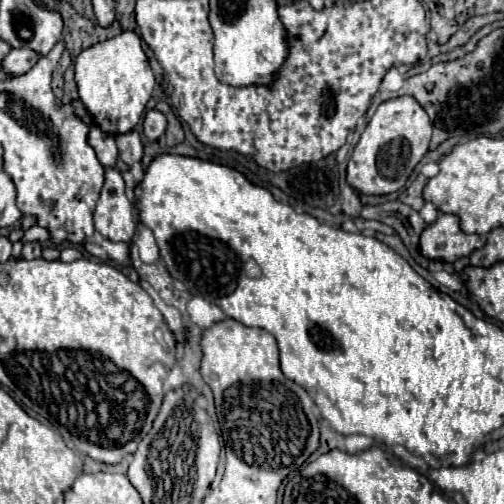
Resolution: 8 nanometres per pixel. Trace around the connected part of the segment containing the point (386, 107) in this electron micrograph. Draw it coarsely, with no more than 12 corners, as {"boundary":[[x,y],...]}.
{"boundary":[[411,96],[367,122],[347,182],[391,194],[429,150],[431,120]]}

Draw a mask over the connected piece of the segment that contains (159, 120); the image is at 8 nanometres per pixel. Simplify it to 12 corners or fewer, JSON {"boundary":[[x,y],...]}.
{"boundary":[[149,110],[143,120],[145,136],[153,142],[167,130],[159,110]]}

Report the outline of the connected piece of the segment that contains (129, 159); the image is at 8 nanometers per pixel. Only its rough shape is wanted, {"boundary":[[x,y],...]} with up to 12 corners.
{"boundary":[[135,130],[117,134],[119,158],[127,166],[141,160],[143,144]]}

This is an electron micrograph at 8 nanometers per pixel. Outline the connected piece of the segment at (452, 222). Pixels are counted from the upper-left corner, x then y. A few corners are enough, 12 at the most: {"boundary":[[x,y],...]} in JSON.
{"boundary":[[455,214],[421,234],[421,254],[445,262],[469,256],[485,236],[465,234]]}

